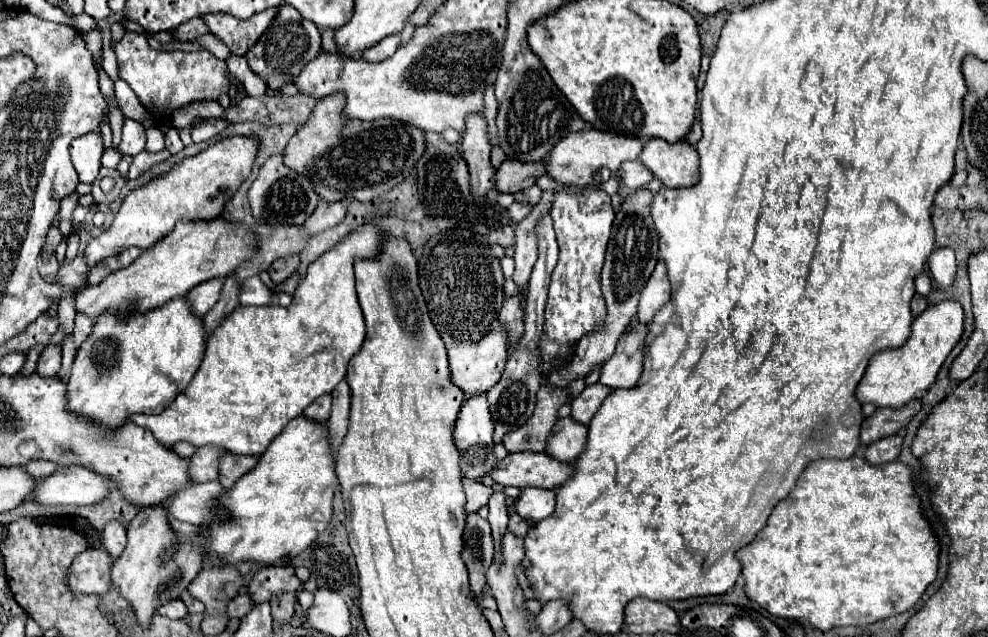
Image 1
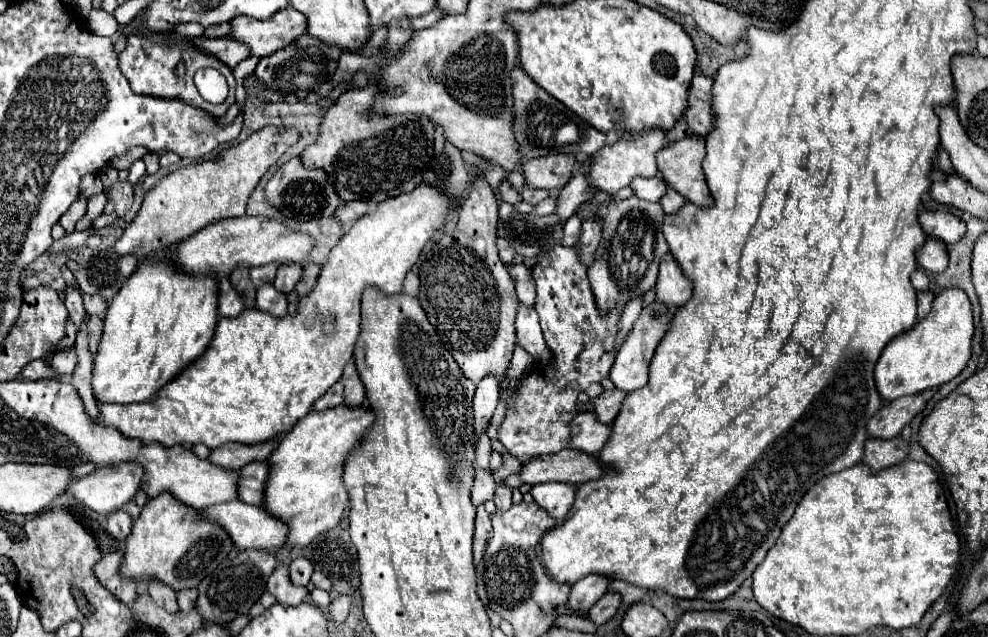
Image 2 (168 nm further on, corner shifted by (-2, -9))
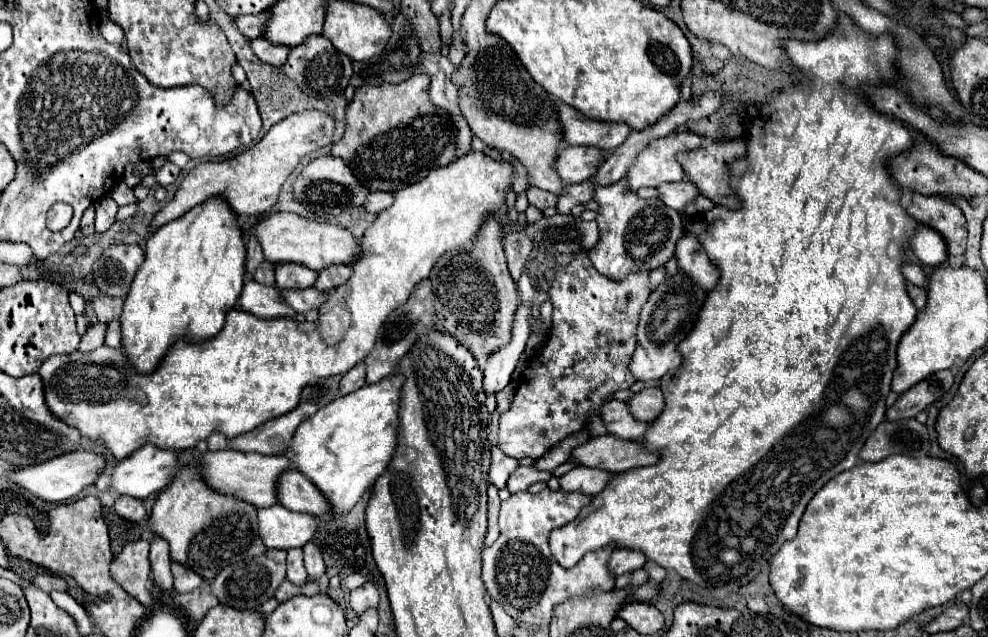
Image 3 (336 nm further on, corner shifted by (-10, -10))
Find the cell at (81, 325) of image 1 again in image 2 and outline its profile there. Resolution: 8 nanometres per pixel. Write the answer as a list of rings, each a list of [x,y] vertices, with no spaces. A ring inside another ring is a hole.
[[[88,317],[88,343],[90,343],[90,353],[96,353],[96,347],[102,337],[102,319],[100,317]]]

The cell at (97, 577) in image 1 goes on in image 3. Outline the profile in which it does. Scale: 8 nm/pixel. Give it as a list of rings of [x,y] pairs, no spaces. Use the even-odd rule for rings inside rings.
[[[136,540],[128,542],[118,558],[112,562],[112,578],[138,602],[150,606],[154,602],[150,592],[150,562],[148,562],[148,542]]]

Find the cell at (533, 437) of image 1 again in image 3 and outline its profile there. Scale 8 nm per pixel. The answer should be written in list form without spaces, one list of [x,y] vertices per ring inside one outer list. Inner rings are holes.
[[[586,250],[576,252],[574,260],[568,268],[556,268],[556,276],[550,282],[550,300],[554,304],[552,326],[548,330],[546,342],[542,344],[540,352],[534,352],[528,360],[528,366],[518,382],[514,400],[510,408],[500,416],[500,430],[498,430],[498,448],[520,460],[520,458],[540,458],[544,456],[554,444],[564,440],[566,436],[582,430],[590,422],[590,414],[600,416],[602,404],[618,390],[630,388],[636,378],[628,370],[628,362],[636,350],[636,326],[638,314],[644,302],[650,296],[650,280],[648,270],[640,274],[628,274],[624,280],[610,280],[604,278],[588,260]]]

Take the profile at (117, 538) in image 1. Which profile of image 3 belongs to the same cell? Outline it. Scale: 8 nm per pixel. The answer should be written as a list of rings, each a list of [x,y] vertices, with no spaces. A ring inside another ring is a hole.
[[[118,496],[114,508],[122,518],[126,518],[130,522],[144,522],[144,518],[146,518],[146,508],[144,508],[142,500],[138,500],[138,498]]]

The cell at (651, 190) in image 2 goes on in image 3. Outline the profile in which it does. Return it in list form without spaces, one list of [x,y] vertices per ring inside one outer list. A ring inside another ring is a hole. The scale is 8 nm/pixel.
[[[688,180],[674,182],[674,184],[672,182],[670,184],[660,184],[658,192],[660,192],[660,200],[666,206],[678,210],[678,212],[682,212],[700,194],[700,190],[696,188],[696,184],[692,184]]]

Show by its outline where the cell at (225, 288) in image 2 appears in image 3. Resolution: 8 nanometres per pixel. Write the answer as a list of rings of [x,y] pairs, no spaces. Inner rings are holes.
[[[248,280],[244,284],[240,306],[242,310],[248,310],[258,318],[294,318],[296,316],[292,306],[288,306],[282,300],[278,288],[270,288],[254,280]]]

